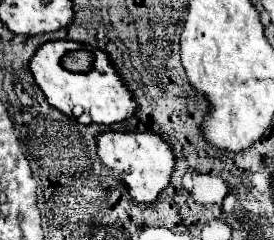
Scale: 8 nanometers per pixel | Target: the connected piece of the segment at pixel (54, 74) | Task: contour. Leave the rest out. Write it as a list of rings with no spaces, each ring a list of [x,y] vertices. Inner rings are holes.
[[[72,40],[46,42],[30,58],[28,70],[30,70],[36,86],[44,92],[48,104],[58,108],[66,116],[78,120],[80,124],[92,124],[92,122],[96,122],[96,124],[114,124],[114,122],[122,122],[122,120],[130,118],[138,108],[136,100],[132,98],[128,88],[122,84],[120,74],[112,68],[110,58],[98,48],[88,48],[88,46],[84,46],[80,42],[72,42]],[[82,48],[92,52],[92,56],[94,56],[92,68],[88,72],[76,74],[76,72],[68,72],[66,68],[60,66],[60,60],[66,52],[82,50]]]

